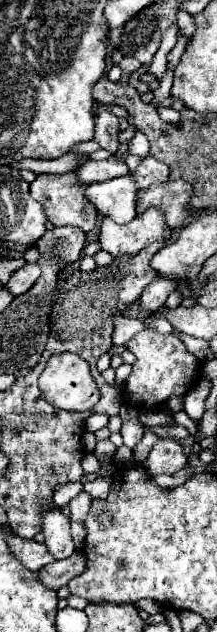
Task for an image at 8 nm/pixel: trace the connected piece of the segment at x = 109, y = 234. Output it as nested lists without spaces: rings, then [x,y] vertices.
[[[148,207],[144,213],[134,217],[126,225],[118,225],[112,219],[102,219],[100,225],[100,247],[110,255],[138,253],[140,247],[146,247],[154,241],[168,241],[172,229],[166,225],[164,213],[158,207]]]

